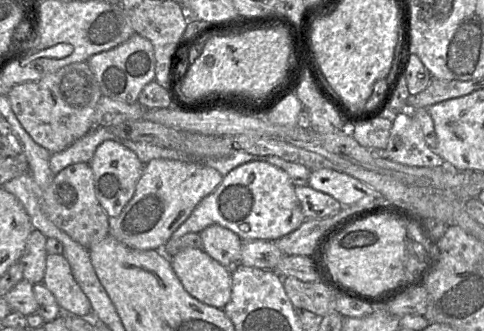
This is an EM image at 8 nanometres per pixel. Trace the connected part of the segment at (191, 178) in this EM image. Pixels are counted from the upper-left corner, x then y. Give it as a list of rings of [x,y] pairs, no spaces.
[[[152,159],[144,164],[143,173],[131,200],[118,217],[110,218],[110,235],[130,248],[157,250],[169,241],[173,232],[222,180],[223,176],[219,171],[199,161]]]

